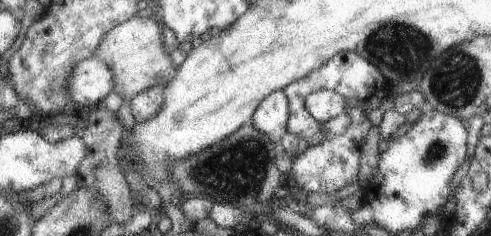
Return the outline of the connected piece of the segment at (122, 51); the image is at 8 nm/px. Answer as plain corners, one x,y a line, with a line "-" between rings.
135,16
119,24
105,35
94,58
103,60
113,70
114,92
124,100
132,101
135,96
159,84
168,85
178,75
179,67
171,61
163,48
163,24
150,17

